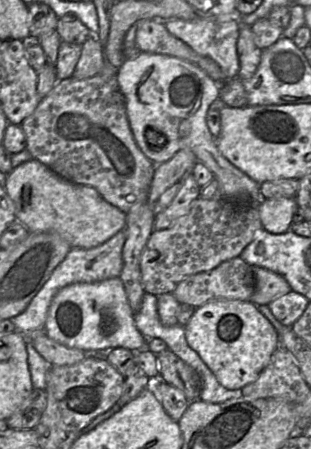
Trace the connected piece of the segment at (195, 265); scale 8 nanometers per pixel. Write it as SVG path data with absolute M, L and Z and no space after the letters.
M195 199L188 211L171 227L154 230L141 254L141 283L146 293L172 294L186 277L206 272L222 262L238 257L256 231L262 229L259 200Z

